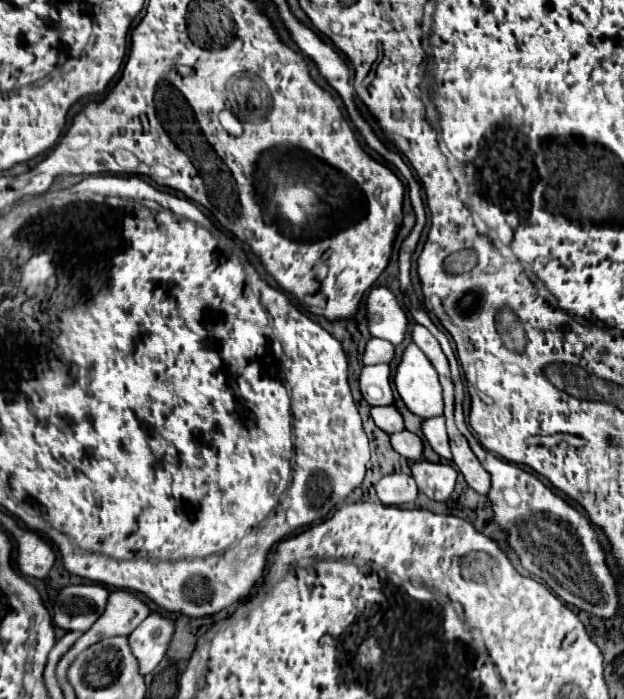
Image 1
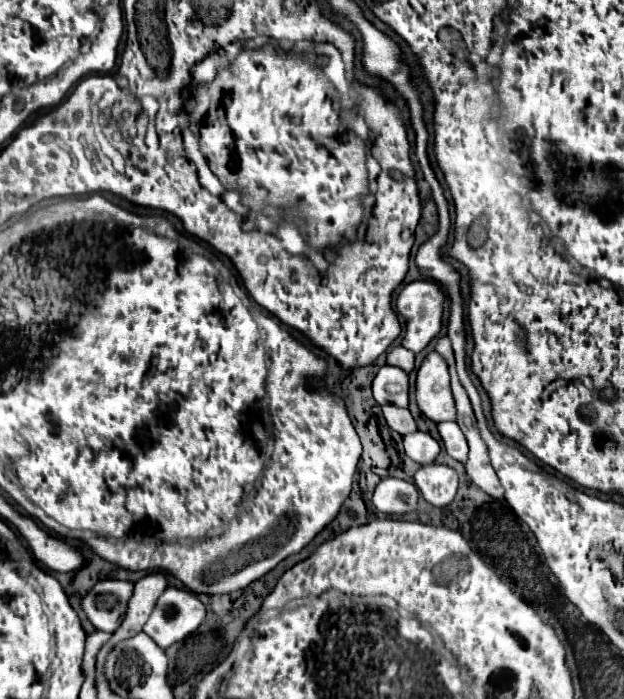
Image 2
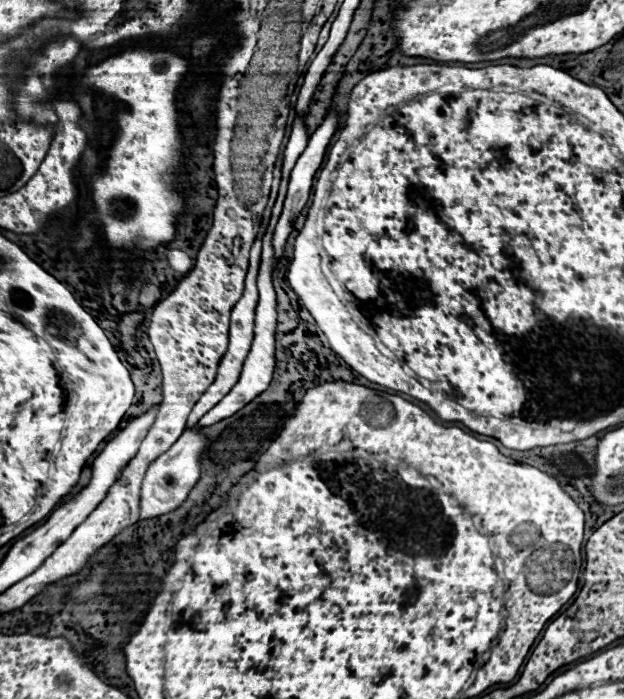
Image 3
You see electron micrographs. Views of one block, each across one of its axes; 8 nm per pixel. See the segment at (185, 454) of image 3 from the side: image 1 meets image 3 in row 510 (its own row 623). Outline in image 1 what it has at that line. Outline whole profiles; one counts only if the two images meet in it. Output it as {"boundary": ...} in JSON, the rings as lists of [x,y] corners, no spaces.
{"boundary":[[[150,614],[130,636],[128,644],[138,660],[138,668],[142,676],[150,674],[158,662],[164,658],[170,638],[174,632],[174,624],[158,614]]]}

